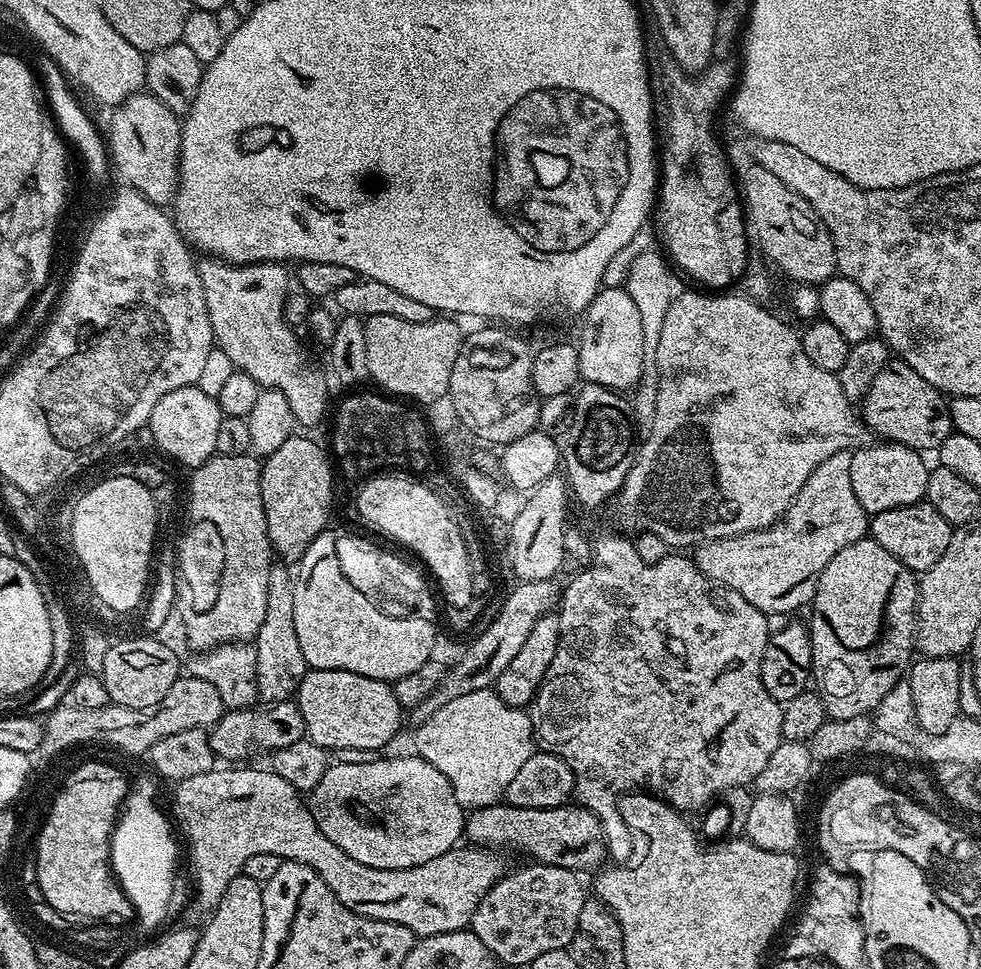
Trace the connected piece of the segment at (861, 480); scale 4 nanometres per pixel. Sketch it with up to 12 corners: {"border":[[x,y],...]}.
{"border":[[914,448],[852,452],[850,479],[869,514],[921,503],[929,465]]}

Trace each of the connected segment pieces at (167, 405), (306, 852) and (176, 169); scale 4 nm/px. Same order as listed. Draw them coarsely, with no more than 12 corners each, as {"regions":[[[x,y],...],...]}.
{"regions":[[[191,384],[158,398],[147,427],[195,470],[216,456],[224,416]],[[267,767],[175,785],[211,915],[254,854],[310,866],[342,906],[417,938],[465,931],[505,875],[457,846],[422,866],[354,862]],[[148,90],[115,105],[115,175],[171,205],[181,117]]]}

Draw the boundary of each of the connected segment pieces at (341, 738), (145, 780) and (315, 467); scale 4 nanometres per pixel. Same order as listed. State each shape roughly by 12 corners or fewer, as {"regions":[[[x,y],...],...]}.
{"regions":[[[317,668],[294,699],[307,739],[376,754],[402,709],[387,680]],[[149,769],[113,828],[113,875],[136,922],[172,910],[178,848]],[[294,434],[263,461],[275,555],[299,561],[329,527],[329,453]]]}

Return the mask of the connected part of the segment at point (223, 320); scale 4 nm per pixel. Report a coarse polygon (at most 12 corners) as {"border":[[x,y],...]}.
{"border":[[198,267],[215,347],[297,425],[328,408],[325,369],[284,320],[287,267]]}

